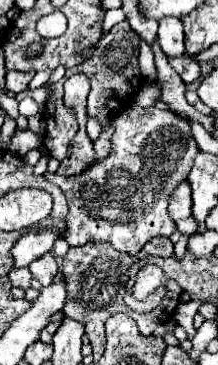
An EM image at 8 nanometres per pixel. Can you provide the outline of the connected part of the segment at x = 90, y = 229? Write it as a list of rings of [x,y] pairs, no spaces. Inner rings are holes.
[[[136,103],[122,109],[116,117],[112,149],[106,159],[96,161],[76,177],[44,173],[44,177],[66,195],[70,207],[66,219],[68,245],[78,247],[90,241],[106,241],[118,251],[138,255],[152,237],[170,237],[170,233],[176,231],[176,225],[166,211],[168,199],[172,191],[186,181],[198,151],[200,147],[192,137],[188,121],[178,119],[172,111],[140,107]],[[142,141],[144,155],[136,155]]]

